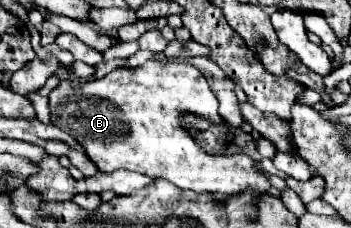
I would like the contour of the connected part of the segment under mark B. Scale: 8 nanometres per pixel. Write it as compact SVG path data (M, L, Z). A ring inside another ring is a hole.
M150 60L150 70L116 68L102 80L78 84L74 94L52 92L50 112L52 124L70 136L76 136L90 160L102 172L124 168L150 178L166 178L180 190L192 190L194 194L208 192L216 202L250 190L254 198L252 204L256 206L258 198L270 190L266 174L252 158L246 154L208 154L194 142L194 136L186 126L182 126L182 114L194 114L212 124L224 124L224 118L218 114L214 92L206 84L202 72L194 66Z

